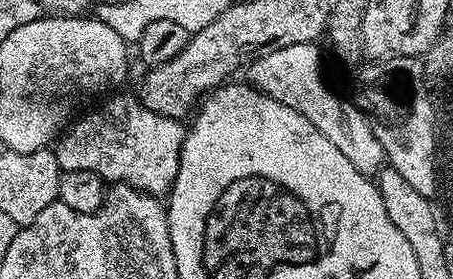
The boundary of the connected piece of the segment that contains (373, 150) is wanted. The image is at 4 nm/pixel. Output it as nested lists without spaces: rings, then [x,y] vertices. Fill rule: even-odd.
[[[310,42],[292,44],[281,48],[280,51],[272,51],[271,54],[261,56],[248,65],[244,75],[247,75],[249,79],[246,79],[253,88],[304,115],[311,128],[335,144],[358,171],[369,177],[375,176],[386,161],[383,147],[357,104],[353,100],[348,101],[340,97],[332,89],[318,47],[315,42]]]

